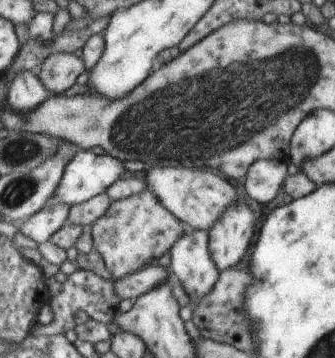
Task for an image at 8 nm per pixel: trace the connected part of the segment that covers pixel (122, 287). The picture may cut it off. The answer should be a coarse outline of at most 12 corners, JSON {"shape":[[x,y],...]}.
{"shape":[[160,265],[118,278],[110,287],[122,300],[146,294],[169,280]]}

